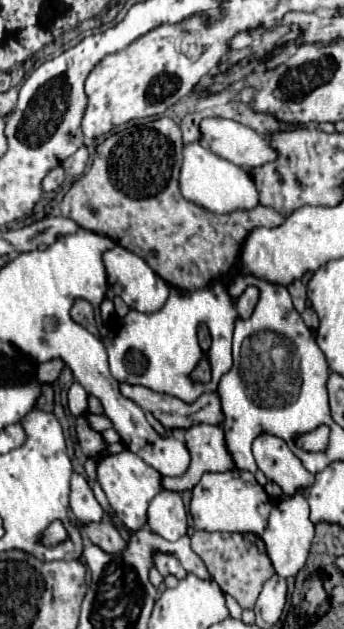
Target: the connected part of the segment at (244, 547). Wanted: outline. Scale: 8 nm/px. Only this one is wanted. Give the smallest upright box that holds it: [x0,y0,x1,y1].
[192,531,274,609]

